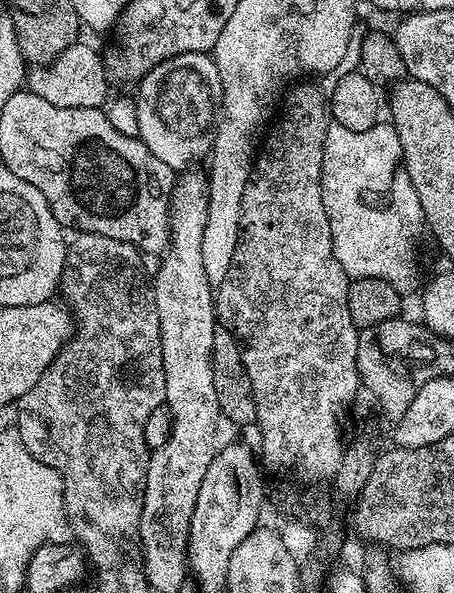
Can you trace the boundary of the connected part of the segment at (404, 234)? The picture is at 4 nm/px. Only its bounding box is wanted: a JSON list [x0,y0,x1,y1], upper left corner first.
[322,124,425,292]

